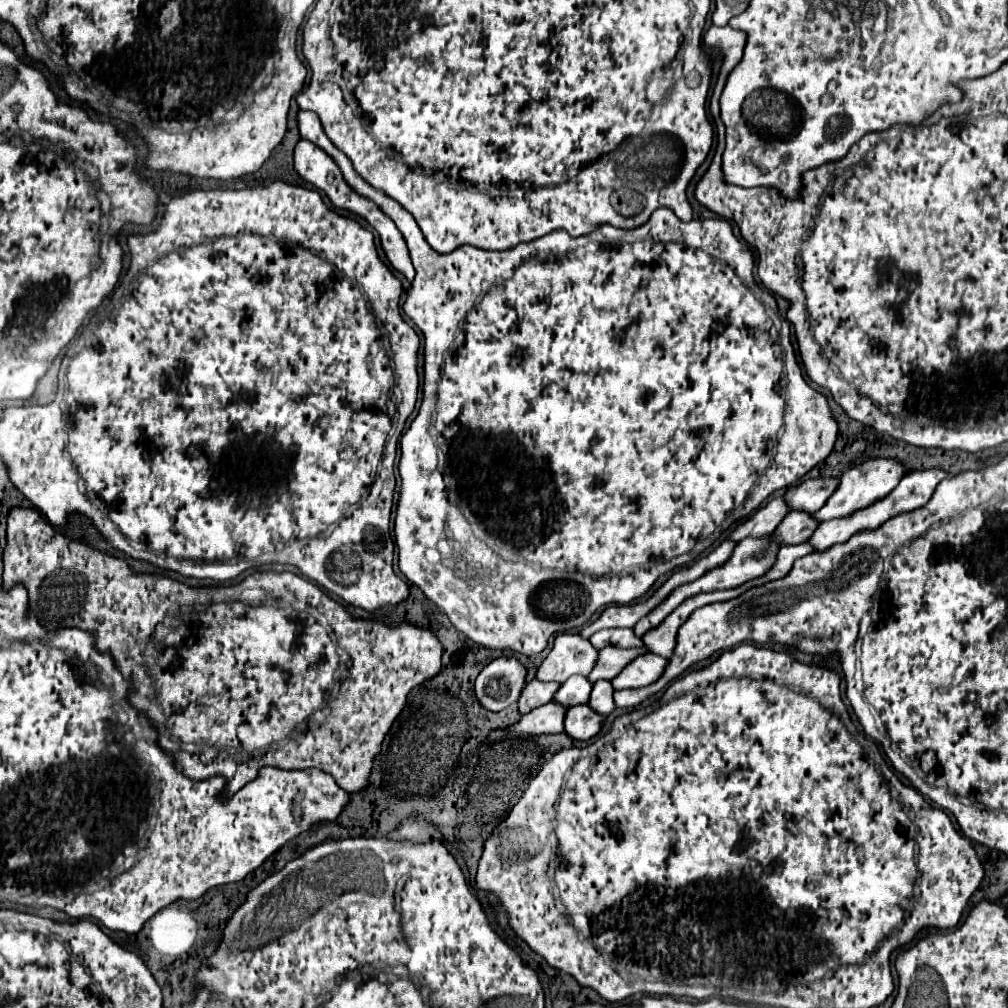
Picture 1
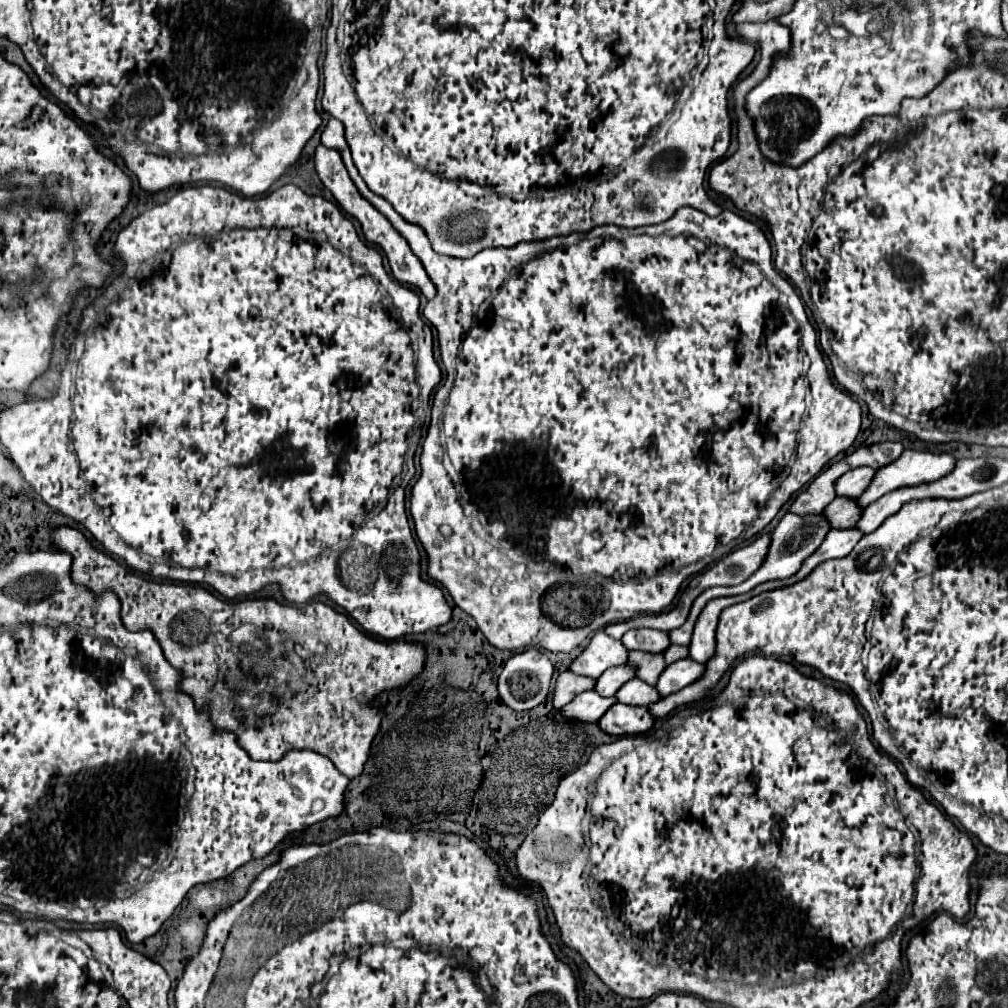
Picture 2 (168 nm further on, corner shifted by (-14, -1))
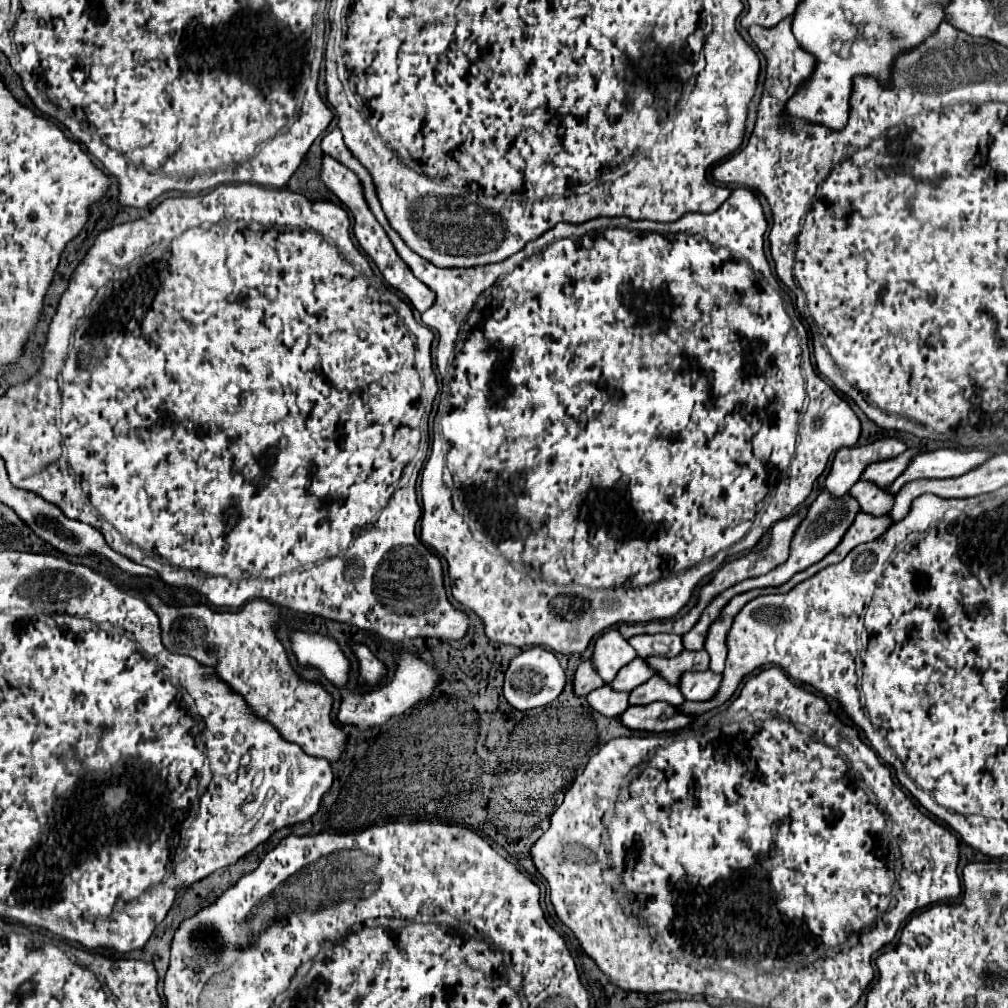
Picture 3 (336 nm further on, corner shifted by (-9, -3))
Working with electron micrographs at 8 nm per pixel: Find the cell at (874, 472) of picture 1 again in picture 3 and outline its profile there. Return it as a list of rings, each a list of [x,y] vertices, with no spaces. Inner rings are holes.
[[[941,448],[935,452],[925,452],[915,456],[907,470],[889,486],[889,492],[897,494],[907,482],[919,478],[955,478],[965,472],[981,466],[989,460],[993,452],[989,450],[957,450],[957,448]]]

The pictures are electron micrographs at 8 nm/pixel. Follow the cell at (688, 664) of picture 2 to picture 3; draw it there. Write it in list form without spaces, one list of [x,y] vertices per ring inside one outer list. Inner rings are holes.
[[[707,670],[707,672],[685,672],[679,688],[681,688],[685,700],[705,702],[717,694],[719,684],[721,684],[721,676],[717,676],[711,670]]]

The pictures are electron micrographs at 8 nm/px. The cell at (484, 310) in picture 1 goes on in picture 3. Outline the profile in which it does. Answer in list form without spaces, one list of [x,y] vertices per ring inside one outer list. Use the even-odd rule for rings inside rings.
[[[339,128],[331,130],[323,140],[321,140],[321,150],[329,156],[333,156],[335,160],[339,160],[341,164],[345,164],[347,168],[355,170],[357,176],[361,178],[363,182],[363,188],[365,188],[365,198],[369,202],[369,208],[373,210],[377,222],[383,226],[383,230],[387,232],[389,240],[393,242],[397,254],[401,256],[401,260],[411,268],[411,272],[421,280],[425,282],[431,290],[435,290],[437,294],[437,300],[435,304],[421,314],[423,318],[423,324],[437,330],[439,332],[439,344],[437,344],[437,366],[439,366],[439,374],[441,374],[441,380],[443,384],[447,386],[447,404],[441,404],[439,406],[439,416],[437,416],[437,422],[439,422],[439,428],[433,430],[433,446],[431,446],[431,456],[427,458],[427,464],[423,468],[423,480],[421,480],[421,496],[423,496],[423,516],[421,516],[421,540],[431,546],[435,552],[439,552],[441,556],[445,556],[447,560],[447,566],[449,566],[449,580],[451,580],[451,592],[453,596],[467,608],[471,608],[485,624],[485,634],[489,640],[493,642],[501,642],[501,644],[511,644],[511,646],[549,646],[553,652],[559,652],[559,654],[579,654],[583,650],[587,650],[589,642],[597,636],[597,634],[603,634],[605,630],[609,630],[611,626],[615,624],[637,624],[637,622],[651,622],[651,620],[667,620],[667,618],[673,618],[679,614],[679,610],[683,606],[689,604],[695,588],[699,586],[699,582],[713,574],[729,556],[735,556],[735,554],[741,554],[741,552],[747,552],[747,550],[753,550],[757,546],[757,542],[763,538],[763,534],[769,532],[769,528],[783,520],[785,516],[789,516],[799,504],[803,504],[807,500],[807,496],[811,494],[813,490],[813,484],[815,480],[825,472],[827,468],[827,462],[831,458],[833,452],[845,448],[845,446],[855,446],[857,440],[859,440],[859,434],[861,434],[861,422],[857,418],[857,414],[853,412],[853,408],[813,370],[811,366],[811,360],[809,360],[809,346],[807,346],[807,332],[803,328],[803,324],[799,322],[799,318],[795,316],[795,310],[793,310],[793,304],[787,296],[787,302],[785,302],[785,294],[781,290],[781,284],[779,280],[773,276],[771,272],[771,266],[765,258],[765,248],[763,248],[763,236],[765,236],[765,230],[767,230],[767,218],[765,218],[765,212],[763,212],[763,206],[759,202],[759,198],[755,196],[753,190],[749,188],[735,188],[733,194],[711,214],[687,214],[683,216],[681,220],[677,222],[671,222],[671,224],[659,224],[659,222],[649,222],[649,220],[629,220],[629,218],[593,218],[589,222],[583,222],[583,224],[567,224],[567,222],[559,222],[557,226],[553,226],[551,230],[547,230],[541,238],[529,242],[521,252],[513,254],[511,258],[503,260],[503,262],[497,262],[497,264],[487,264],[487,266],[475,266],[475,268],[439,268],[435,264],[431,264],[429,260],[421,258],[419,254],[415,254],[407,244],[403,244],[403,240],[397,236],[397,232],[393,232],[393,228],[389,226],[383,210],[381,210],[381,204],[377,200],[377,192],[375,192],[375,184],[373,184],[373,178],[369,174],[369,170],[353,156],[353,152],[345,146],[343,142],[343,134]],[[485,480],[489,480],[489,488],[483,488],[477,496],[473,496],[473,502],[469,500],[457,500],[457,498],[469,498],[469,492],[453,492],[454,484],[485,484]],[[453,500],[457,500],[459,504],[465,504],[467,506],[467,512],[469,512],[469,518],[471,522],[475,524],[483,524],[480,529],[480,536],[473,536],[469,524],[465,522],[464,515],[455,510]],[[479,500],[485,500],[487,504],[487,514],[489,516],[479,516],[479,506],[481,502]]]

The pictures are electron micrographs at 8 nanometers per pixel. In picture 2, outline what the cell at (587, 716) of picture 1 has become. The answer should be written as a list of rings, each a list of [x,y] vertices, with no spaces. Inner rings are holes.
[[[614,704],[612,710],[606,710],[606,714],[598,720],[600,730],[610,736],[642,734],[650,730],[652,724],[654,718],[648,714],[646,706],[626,706],[626,704]]]

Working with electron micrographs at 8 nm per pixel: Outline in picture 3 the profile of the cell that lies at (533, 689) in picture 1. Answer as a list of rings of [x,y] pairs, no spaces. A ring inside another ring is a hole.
[[[591,660],[583,662],[583,664],[577,668],[577,672],[575,672],[575,686],[573,686],[573,688],[575,688],[575,694],[587,696],[591,690],[597,690],[597,688],[601,688],[601,686],[605,686],[605,682],[603,682],[601,676],[597,674],[593,662],[591,662]]]

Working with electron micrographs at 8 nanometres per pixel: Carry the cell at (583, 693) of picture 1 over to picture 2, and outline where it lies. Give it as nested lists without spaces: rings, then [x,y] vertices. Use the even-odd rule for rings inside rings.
[[[616,666],[616,668],[610,668],[606,672],[602,672],[602,676],[596,680],[596,686],[594,686],[594,692],[602,694],[602,696],[614,696],[618,692],[618,688],[626,682],[634,678],[634,670],[630,666]]]

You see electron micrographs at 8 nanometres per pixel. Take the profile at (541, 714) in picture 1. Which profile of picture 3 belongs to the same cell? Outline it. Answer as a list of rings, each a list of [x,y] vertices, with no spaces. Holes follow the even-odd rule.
[[[609,686],[589,692],[587,700],[591,708],[603,716],[621,716],[629,708],[629,692],[617,692]]]

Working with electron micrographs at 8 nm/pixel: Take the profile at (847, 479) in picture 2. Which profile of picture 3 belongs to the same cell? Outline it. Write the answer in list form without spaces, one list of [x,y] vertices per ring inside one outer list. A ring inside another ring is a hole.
[[[909,448],[909,450],[905,450],[901,456],[897,456],[897,458],[893,458],[893,460],[881,460],[881,462],[877,462],[877,464],[871,464],[865,472],[863,472],[863,480],[871,480],[871,482],[875,482],[877,486],[881,486],[881,488],[887,488],[889,484],[893,484],[893,480],[897,478],[897,476],[901,476],[901,472],[905,472],[905,468],[909,466],[909,460],[913,458],[913,456],[917,456],[917,454],[921,454],[921,450],[917,450],[917,448]]]

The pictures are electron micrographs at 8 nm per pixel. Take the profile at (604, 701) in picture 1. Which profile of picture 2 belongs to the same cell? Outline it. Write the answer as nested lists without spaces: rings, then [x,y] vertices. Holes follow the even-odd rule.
[[[632,678],[630,682],[626,682],[626,686],[622,686],[622,690],[618,690],[618,702],[628,704],[628,706],[648,706],[648,702],[656,702],[660,700],[658,692],[654,690],[654,686]]]

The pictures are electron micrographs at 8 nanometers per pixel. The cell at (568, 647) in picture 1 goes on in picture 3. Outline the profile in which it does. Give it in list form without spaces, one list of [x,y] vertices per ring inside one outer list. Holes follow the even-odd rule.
[[[613,628],[607,630],[595,644],[595,652],[593,652],[593,664],[597,668],[597,672],[601,674],[601,678],[609,684],[615,680],[617,672],[629,664],[633,658],[637,656],[637,652],[633,652],[631,644]]]

